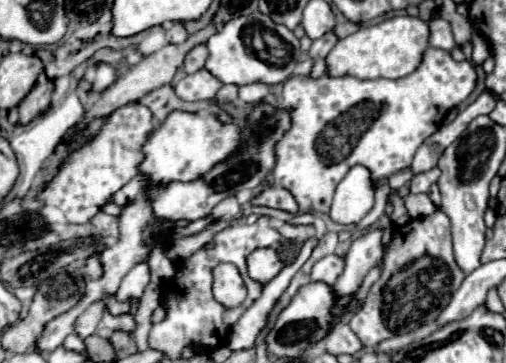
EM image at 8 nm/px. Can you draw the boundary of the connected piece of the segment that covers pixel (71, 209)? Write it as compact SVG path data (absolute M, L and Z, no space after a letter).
M130 103L116 109L100 135L82 149L76 149L70 159L60 167L58 175L40 195L40 203L58 207L64 211L70 223L88 223L104 205L112 201L112 195L122 189L132 177L138 175L138 165L142 163L142 145L154 133L152 111L140 103Z

